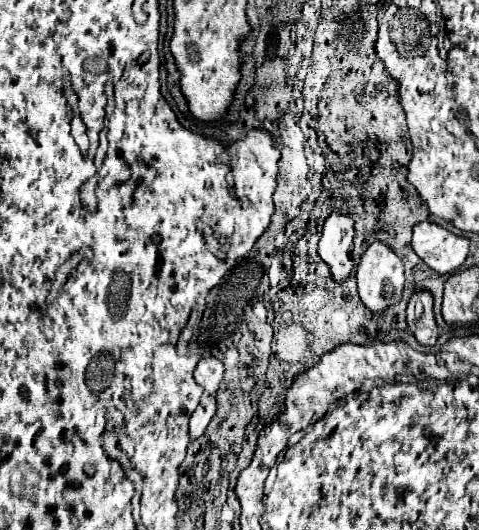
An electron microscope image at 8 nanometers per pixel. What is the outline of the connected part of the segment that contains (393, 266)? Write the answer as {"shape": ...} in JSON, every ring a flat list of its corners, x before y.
{"shape":[[375,241,359,261,357,283,365,307,371,311,385,311,401,299,403,261,387,243]]}

